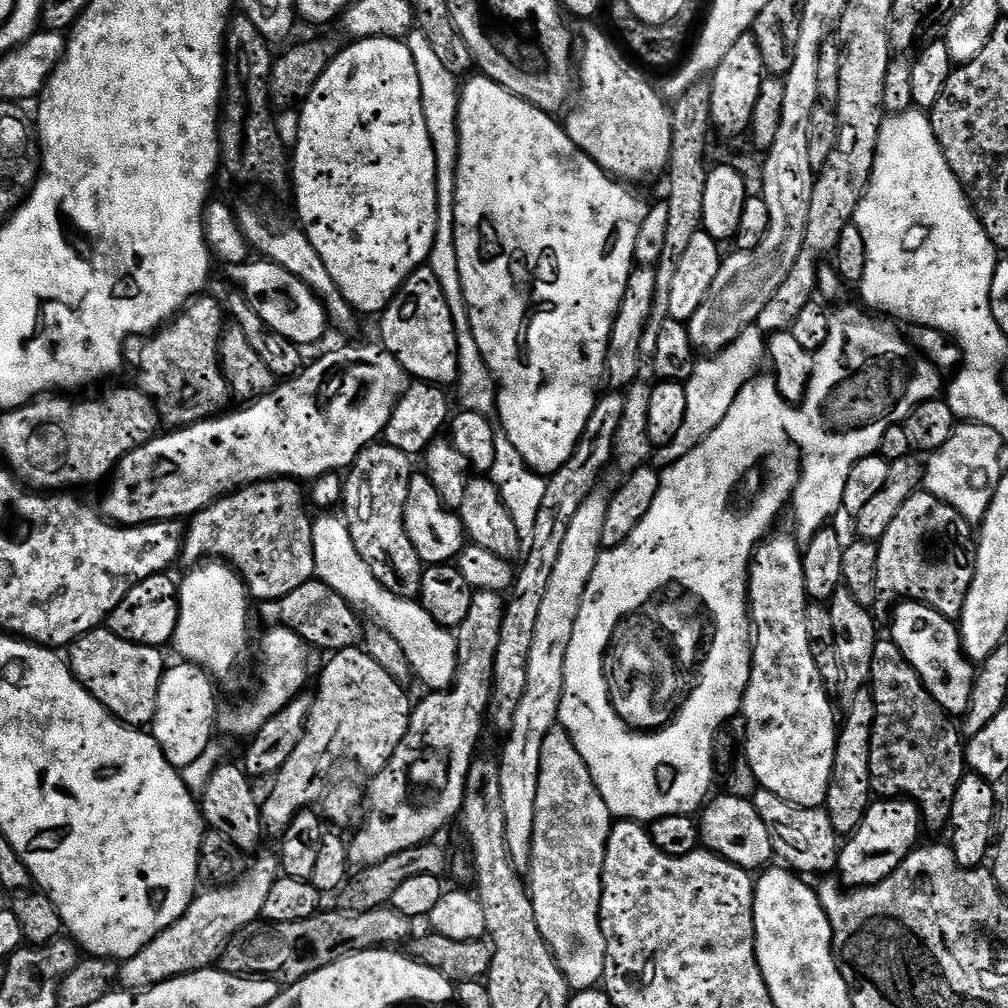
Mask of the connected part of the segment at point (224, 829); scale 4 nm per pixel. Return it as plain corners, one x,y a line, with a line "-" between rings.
221,762
214,774
210,774
210,783
198,798
200,811
204,813
204,823
211,831
226,834
234,846
241,848
245,854
252,854
259,846
260,839
265,839
266,836
264,819
260,813
261,801
258,796
256,800
256,792
252,789
253,781
243,767
239,763
228,763

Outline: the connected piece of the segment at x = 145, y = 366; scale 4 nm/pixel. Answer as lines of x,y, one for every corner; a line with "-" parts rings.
201,294
191,301
185,307
184,311
179,313
167,326
159,329
158,334
152,334
143,341
144,344
140,348
140,357
136,360
136,380
134,380
135,387
139,388
141,392
145,392
153,402
156,403
156,410
160,413
163,423
169,429
175,430
177,428
186,428
190,424
197,424
200,420
207,420
209,418
216,418
221,415
229,407
230,393
228,391
228,383
224,381
224,372
220,369
220,339
224,336
226,331
226,308
223,303
220,304
214,297
209,294

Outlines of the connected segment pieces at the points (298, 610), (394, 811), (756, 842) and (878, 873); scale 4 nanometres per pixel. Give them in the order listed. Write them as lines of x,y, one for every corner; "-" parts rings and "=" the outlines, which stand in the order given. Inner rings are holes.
318,579
307,580
298,586
298,590
286,594
286,598
265,600
259,607
265,625
294,630
294,634
304,639
305,644
313,649
321,648
324,654
355,648
361,643
362,623
360,624
361,617
356,609
=
473,591
466,622
462,622
455,633
460,664
456,667
452,686
429,691
428,697
413,707
406,738
402,738
390,762
371,777
368,792
366,788
366,804
370,806
371,815
366,820
364,830
349,841
348,861
353,867
380,864
402,851
429,843
437,837
435,835
440,827
459,813
461,792
477,755
476,747
480,744
484,728
486,732
488,703
492,697
494,654
498,654
498,634
502,630
505,603
505,597
499,592
-
410,779
441,792
436,804
422,808
404,804
=
720,794
717,800
709,799
703,805
698,823
703,847
715,856
721,856
722,859
749,870
763,869
769,863
767,860
773,859
770,830
766,830
766,822
758,818
758,810
752,805
751,800
=
876,798
868,805
866,818
843,841
838,865
838,880
845,889
868,888
885,880
921,843
920,810
912,800

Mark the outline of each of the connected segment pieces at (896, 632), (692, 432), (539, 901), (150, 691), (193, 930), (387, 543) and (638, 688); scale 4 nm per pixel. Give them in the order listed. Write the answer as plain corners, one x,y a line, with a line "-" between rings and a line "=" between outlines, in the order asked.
915,602
897,603
896,617
892,620
890,639
902,650
906,662
914,666
926,690
949,714
963,714
968,709
977,669
964,653
959,627
949,617
930,606
=
753,326
742,330
734,342
730,342
722,351
700,358
695,361
691,378
684,384
686,390
686,418
682,421
682,427
678,429
678,435
666,446
655,449
654,460
661,469
670,467
678,462
698,442
702,442
710,434
710,430
716,429
726,418
730,406
734,406
734,398
752,380
752,377
761,371
760,363
766,360
766,336
759,328
=
557,726
542,742
542,762
538,778
538,798
534,810
534,838
532,839
532,864
526,880
534,906
534,918
548,949
558,962
558,970
566,978
569,989
586,992
595,989
604,979
606,966
606,938
600,925
600,899
602,898
602,870
606,858
606,846
612,833
614,817
602,802
582,754
574,746
563,728
=
107,627
93,628
70,645
70,667
76,680
121,724
148,726
155,718
159,684
166,669
164,652
158,648
126,642
=
272,855
257,864
253,863
246,875
235,884
212,886
204,890
208,892
201,891
186,910
186,914
182,914
178,922
174,922
174,926
158,934
158,938
138,950
138,954
120,964
119,987
129,992
143,992
144,989
153,988
167,980
213,967
230,938
247,924
257,923
263,917
270,886
274,886
281,872
279,859
=
377,442
369,444
356,455
356,461
343,481
343,515
356,547
356,553
363,558
366,566
395,596
416,598
420,595
422,574
425,565
420,563
414,550
414,542
406,534
404,525
404,503
414,475
413,461
402,450
=
677,584
667,596
668,600
662,601
660,608
645,606
639,612
629,612
620,620
604,656
608,697
618,718
625,720
633,730
655,730
670,723
686,702
686,689
693,683
694,677
703,672
712,651
716,649
718,621
714,606
708,605
705,595
688,584

